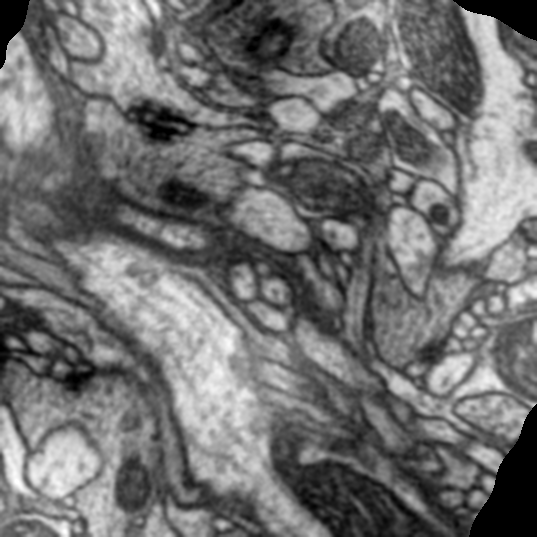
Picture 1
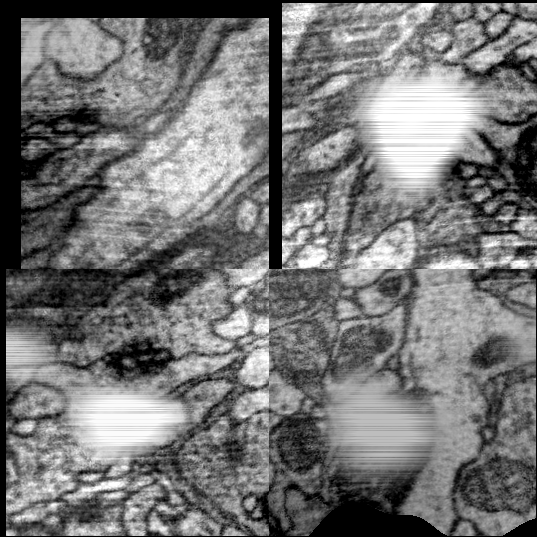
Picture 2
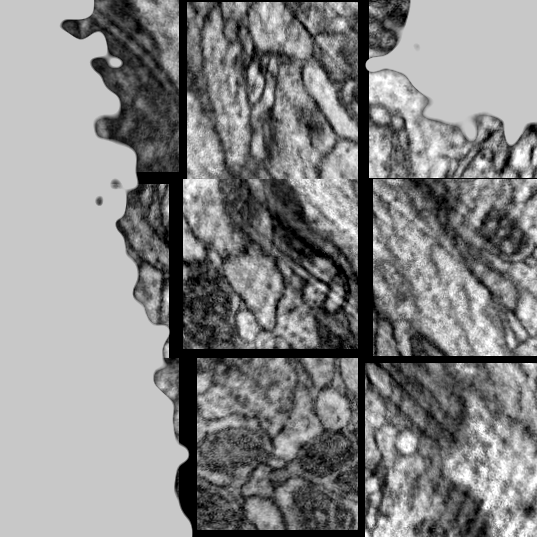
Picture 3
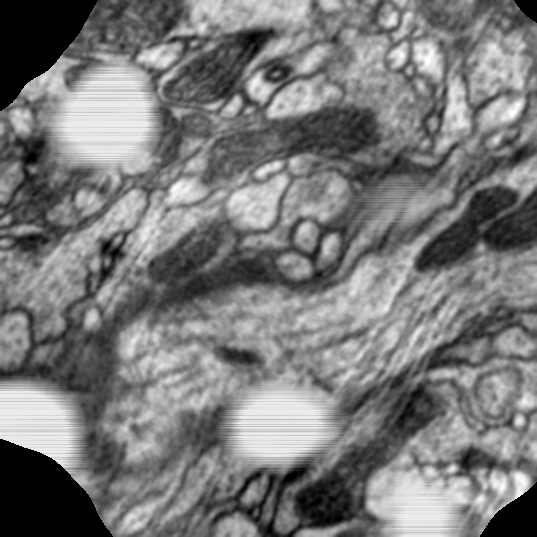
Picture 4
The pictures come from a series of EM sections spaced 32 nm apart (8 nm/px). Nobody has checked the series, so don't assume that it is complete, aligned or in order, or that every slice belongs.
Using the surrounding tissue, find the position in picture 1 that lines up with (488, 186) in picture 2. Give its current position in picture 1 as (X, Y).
(472, 328)

